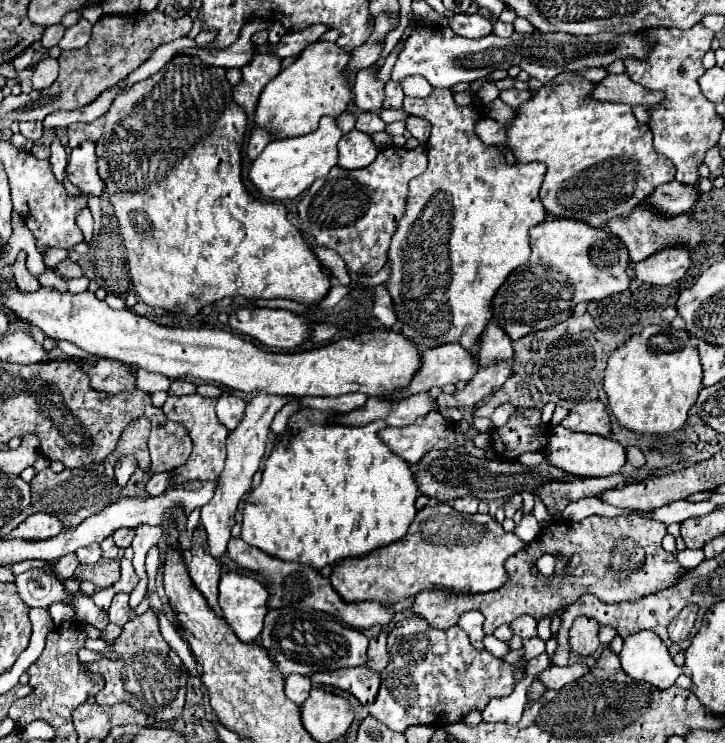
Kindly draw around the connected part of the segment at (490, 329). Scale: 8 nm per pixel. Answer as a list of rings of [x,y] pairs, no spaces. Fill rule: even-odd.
[[[494,321],[488,323],[480,341],[482,341],[480,351],[478,351],[478,363],[480,365],[494,363],[494,359],[510,359],[514,355],[510,337]]]

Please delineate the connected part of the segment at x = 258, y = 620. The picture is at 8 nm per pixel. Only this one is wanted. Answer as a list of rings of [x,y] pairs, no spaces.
[[[224,573],[220,579],[218,603],[224,619],[244,643],[256,641],[262,631],[262,621],[268,611],[268,591],[252,577],[238,573]]]

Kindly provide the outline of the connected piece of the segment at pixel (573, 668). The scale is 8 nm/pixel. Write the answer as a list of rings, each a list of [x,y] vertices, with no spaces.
[[[570,663],[566,667],[558,667],[558,665],[552,665],[548,669],[544,669],[542,673],[538,673],[536,679],[540,679],[544,683],[544,687],[548,689],[560,689],[568,683],[572,683],[574,679],[582,677],[584,673],[588,673],[590,667],[586,663]]]

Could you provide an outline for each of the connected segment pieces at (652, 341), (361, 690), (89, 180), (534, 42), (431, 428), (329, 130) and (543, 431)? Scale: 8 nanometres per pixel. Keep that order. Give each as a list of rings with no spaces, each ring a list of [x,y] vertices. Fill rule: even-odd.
[[[670,323],[650,325],[638,335],[632,335],[628,343],[618,347],[610,357],[604,371],[604,391],[608,395],[608,409],[616,417],[618,425],[648,435],[666,435],[684,427],[690,407],[698,399],[702,387],[702,365],[698,349],[692,343],[692,337],[684,329],[672,329]]]
[[[350,667],[350,669],[338,669],[338,671],[322,671],[310,675],[314,685],[332,685],[338,689],[344,689],[352,693],[362,705],[370,705],[374,701],[374,695],[378,693],[380,675],[370,671],[368,667]]]
[[[86,141],[86,143],[80,143],[76,149],[72,149],[68,167],[66,167],[66,175],[68,175],[68,181],[74,183],[82,193],[86,193],[86,195],[102,193],[104,183],[96,171],[94,143]]]
[[[422,25],[412,31],[412,35],[402,41],[402,51],[398,61],[392,69],[392,81],[402,81],[410,75],[422,75],[432,87],[452,89],[454,85],[466,81],[472,83],[480,77],[486,77],[494,69],[508,69],[512,65],[520,65],[530,77],[536,77],[542,85],[546,85],[552,77],[578,71],[586,67],[606,67],[614,59],[626,59],[630,55],[644,59],[648,43],[642,39],[640,33],[598,33],[588,37],[576,37],[568,33],[514,33],[508,39],[498,35],[488,35],[482,39],[466,39],[450,27],[436,27],[436,25]]]
[[[430,411],[406,427],[386,427],[378,431],[378,437],[410,465],[418,463],[426,451],[448,449],[456,441],[454,425],[438,411]]]
[[[320,119],[320,125],[310,135],[300,135],[298,139],[278,139],[272,141],[252,163],[248,177],[264,199],[282,201],[294,199],[306,191],[316,179],[326,177],[328,171],[338,163],[338,141],[342,131],[336,125],[336,119]]]
[[[516,409],[504,427],[492,431],[496,457],[516,459],[526,451],[544,451],[550,431],[550,425],[540,421],[538,409]]]

